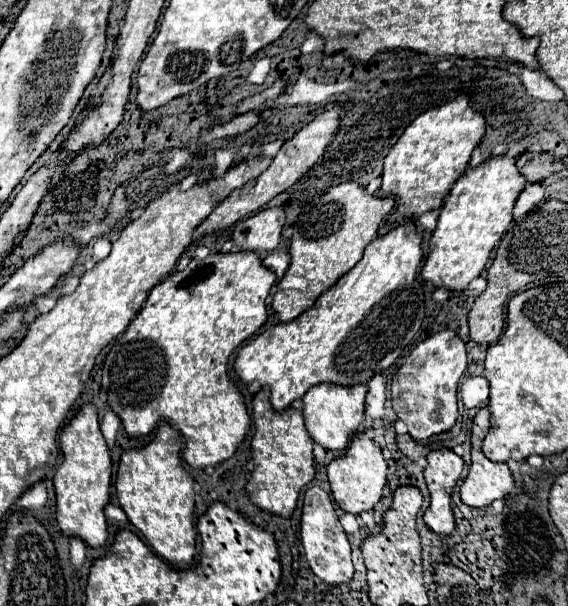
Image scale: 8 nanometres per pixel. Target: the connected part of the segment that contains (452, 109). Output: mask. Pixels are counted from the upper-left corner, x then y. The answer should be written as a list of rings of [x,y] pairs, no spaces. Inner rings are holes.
[[[459,94],[455,100],[417,116],[417,120],[405,128],[385,158],[381,186],[383,196],[397,198],[395,212],[401,218],[421,216],[423,212],[435,210],[443,204],[453,182],[467,170],[471,152],[481,142],[485,126],[483,114],[469,106],[469,98],[465,94]]]

